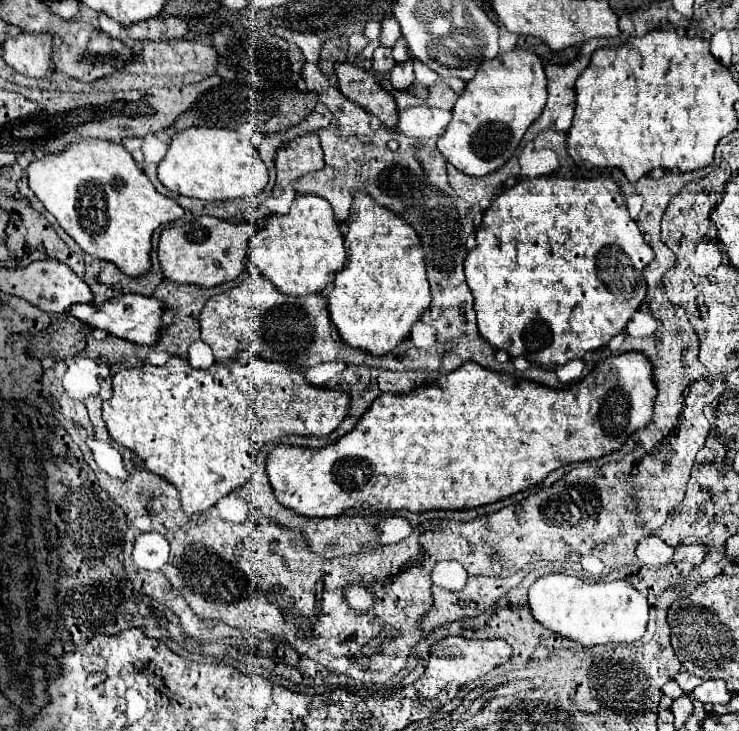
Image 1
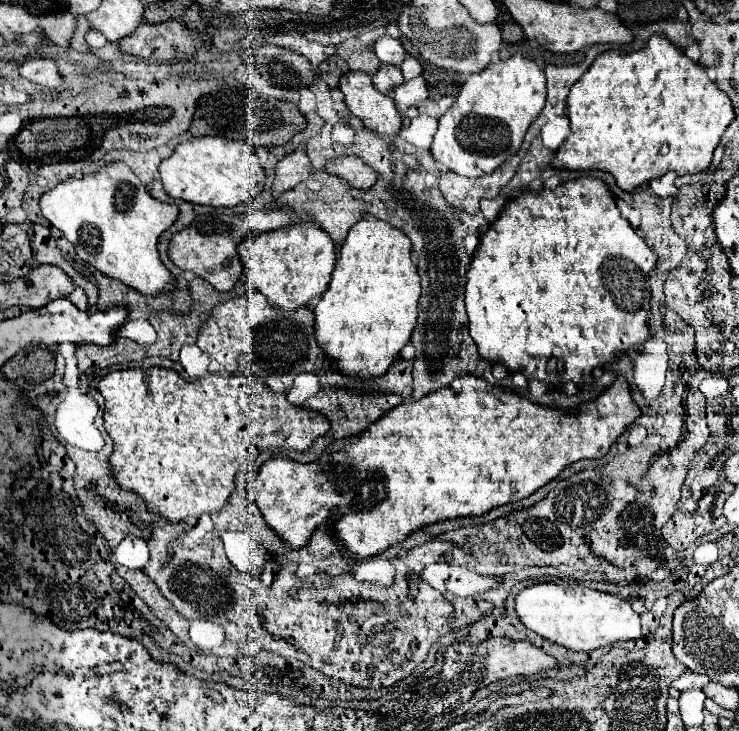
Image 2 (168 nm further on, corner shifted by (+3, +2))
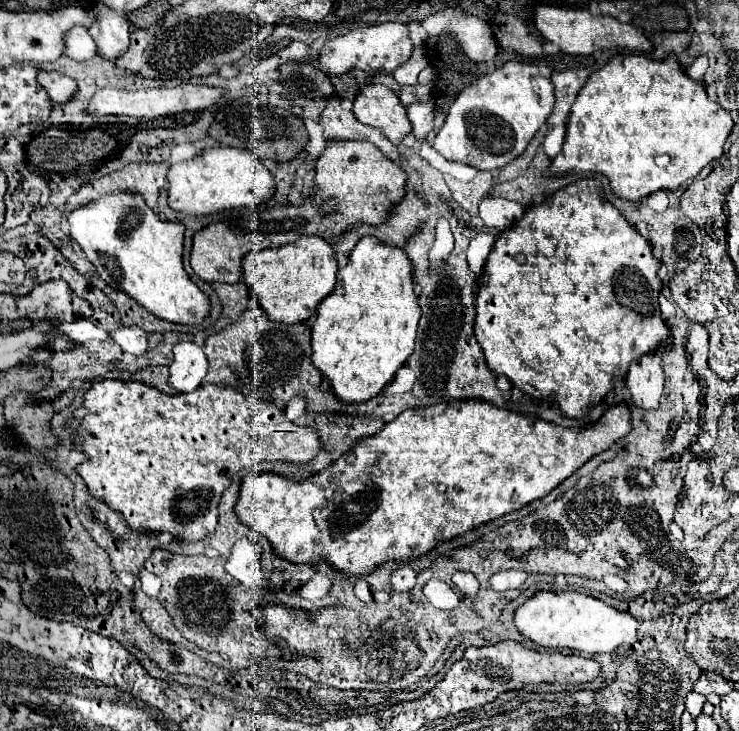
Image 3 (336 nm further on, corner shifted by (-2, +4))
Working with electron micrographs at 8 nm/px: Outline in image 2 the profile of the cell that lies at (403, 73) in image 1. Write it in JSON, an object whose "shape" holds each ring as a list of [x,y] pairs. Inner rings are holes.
{"shape":[[[423,76],[415,78],[415,80],[409,80],[405,82],[403,86],[399,86],[395,90],[395,104],[405,110],[405,108],[411,108],[411,106],[419,106],[423,100],[429,98],[429,92],[427,92],[427,82]]]}

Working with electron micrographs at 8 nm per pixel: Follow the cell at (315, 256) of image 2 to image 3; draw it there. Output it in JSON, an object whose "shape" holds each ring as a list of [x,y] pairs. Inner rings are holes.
{"shape":[[[304,236],[292,244],[250,252],[242,258],[242,279],[250,286],[252,296],[260,302],[270,320],[286,324],[310,320],[316,306],[334,290],[336,272],[338,262],[334,248],[318,236]]]}

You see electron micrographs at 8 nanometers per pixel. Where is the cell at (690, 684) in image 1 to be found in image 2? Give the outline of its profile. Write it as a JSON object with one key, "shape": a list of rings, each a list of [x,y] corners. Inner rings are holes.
{"shape":[[[685,672],[679,680],[673,682],[673,688],[677,688],[679,692],[687,692],[691,688],[703,688],[707,682],[711,682],[709,676],[699,676],[693,672]]]}

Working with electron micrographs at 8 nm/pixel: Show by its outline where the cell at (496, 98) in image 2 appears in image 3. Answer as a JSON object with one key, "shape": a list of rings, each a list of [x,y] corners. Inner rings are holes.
{"shape":[[[510,60],[458,94],[432,146],[446,160],[468,164],[478,170],[498,170],[526,150],[552,108],[552,82],[538,72],[538,66]]]}

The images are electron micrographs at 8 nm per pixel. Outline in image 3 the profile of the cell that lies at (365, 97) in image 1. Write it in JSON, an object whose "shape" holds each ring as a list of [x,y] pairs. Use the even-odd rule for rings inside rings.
{"shape":[[[366,84],[360,88],[352,112],[362,124],[378,128],[392,144],[400,144],[412,130],[406,108],[400,104],[398,96],[382,84]]]}

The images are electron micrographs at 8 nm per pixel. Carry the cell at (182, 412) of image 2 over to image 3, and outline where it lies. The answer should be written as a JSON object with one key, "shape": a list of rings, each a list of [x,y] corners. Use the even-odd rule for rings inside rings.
{"shape":[[[100,380],[84,394],[84,406],[88,414],[82,422],[74,420],[78,426],[74,438],[78,450],[88,456],[88,466],[82,464],[78,468],[88,490],[122,512],[132,530],[170,532],[182,540],[202,540],[216,528],[220,496],[228,490],[232,476],[242,468],[256,466],[264,460],[304,464],[320,450],[316,428],[298,426],[276,404],[254,400],[224,384],[202,384],[190,394],[164,394],[146,382]]]}

